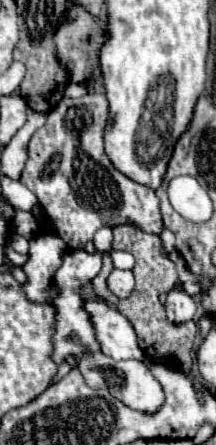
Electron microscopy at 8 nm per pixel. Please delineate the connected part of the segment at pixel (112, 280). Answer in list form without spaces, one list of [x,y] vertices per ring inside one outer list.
[[[114,268],[107,278],[107,285],[117,298],[125,299],[134,291],[135,279],[133,272]]]

